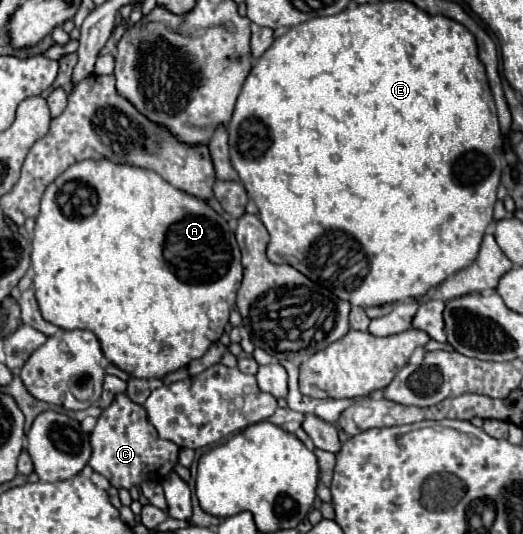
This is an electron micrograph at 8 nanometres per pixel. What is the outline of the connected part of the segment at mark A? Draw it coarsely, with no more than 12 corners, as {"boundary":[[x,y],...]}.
{"boundary":[[107,158],[47,186],[47,322],[137,378],[201,358],[243,278],[227,220]]}

